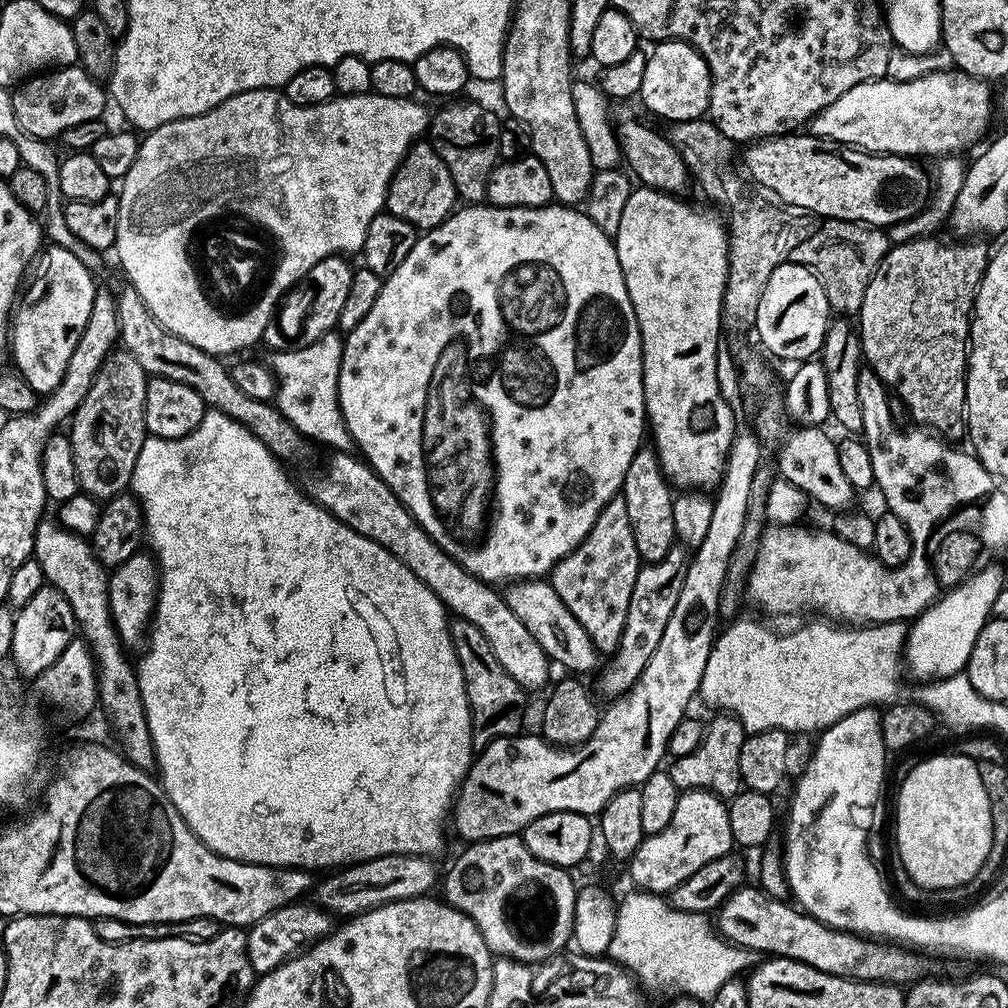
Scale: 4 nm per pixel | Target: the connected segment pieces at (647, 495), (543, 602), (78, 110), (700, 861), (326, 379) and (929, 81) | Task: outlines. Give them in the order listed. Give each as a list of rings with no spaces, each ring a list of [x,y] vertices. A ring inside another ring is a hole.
[[[642,446],[630,458],[630,467],[624,475],[622,495],[626,502],[626,514],[630,514],[630,530],[634,530],[634,546],[641,561],[663,560],[669,555],[672,544],[677,543],[674,530],[674,492],[668,489],[669,481],[660,469],[660,459],[652,446]]]
[[[533,578],[509,583],[507,588],[508,608],[514,610],[514,618],[518,618],[518,622],[522,622],[522,626],[526,626],[530,634],[534,634],[534,642],[542,646],[542,650],[553,665],[561,664],[562,667],[569,668],[572,671],[569,673],[572,674],[597,671],[598,653],[592,644],[592,639],[588,637],[586,630],[582,630],[578,618],[574,618],[574,614],[566,610],[562,598],[558,598],[552,583],[544,578]]]
[[[61,66],[43,74],[33,74],[15,85],[10,95],[14,118],[18,118],[20,129],[27,136],[34,136],[45,142],[51,141],[51,136],[59,137],[66,130],[70,130],[70,126],[99,120],[105,115],[106,92],[101,81],[84,72],[79,66]]]
[[[684,790],[678,798],[678,806],[674,806],[674,818],[670,818],[670,826],[653,836],[645,836],[638,846],[631,860],[627,861],[626,868],[632,875],[637,889],[657,894],[670,894],[679,888],[694,870],[702,870],[706,862],[714,862],[714,858],[722,858],[727,852],[733,851],[732,835],[730,834],[730,818],[728,805],[721,797],[707,790]]]
[[[330,331],[314,342],[295,347],[274,353],[270,361],[276,382],[276,407],[309,441],[329,444],[332,450],[351,449],[352,435],[346,430],[338,402],[338,370],[344,349],[343,339],[335,331]]]
[[[941,70],[939,72],[931,72],[930,74],[926,74],[925,76],[915,76],[913,80],[898,80],[895,78],[881,78],[879,80],[867,80],[866,82],[862,82],[858,86],[854,86],[850,90],[846,90],[846,94],[842,94],[840,97],[837,98],[834,102],[830,102],[830,106],[826,106],[821,110],[821,112],[816,113],[815,116],[812,117],[810,121],[810,132],[811,135],[818,136],[822,140],[832,140],[835,144],[846,144],[854,148],[861,149],[866,152],[870,152],[873,154],[887,154],[889,156],[903,156],[905,158],[916,158],[919,157],[919,152],[921,152],[924,156],[940,156],[943,152],[952,152],[948,154],[956,154],[956,151],[959,148],[964,148],[967,144],[972,144],[975,142],[976,139],[979,138],[980,135],[983,134],[984,131],[988,128],[988,119],[991,116],[994,116],[994,92],[991,92],[989,81],[987,80],[980,80],[977,76],[971,76],[970,74],[966,74],[965,72],[961,72],[959,70],[951,70],[952,72],[948,72],[949,70]]]

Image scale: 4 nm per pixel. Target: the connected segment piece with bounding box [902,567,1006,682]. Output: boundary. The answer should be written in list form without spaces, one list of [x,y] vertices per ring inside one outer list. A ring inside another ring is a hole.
[[[983,568],[973,571],[956,587],[947,589],[940,599],[929,604],[911,621],[906,632],[902,660],[907,671],[909,668],[920,682],[928,682],[933,678],[944,680],[967,669],[974,642],[990,619],[994,598],[998,598],[1001,588],[1006,584],[998,569]]]

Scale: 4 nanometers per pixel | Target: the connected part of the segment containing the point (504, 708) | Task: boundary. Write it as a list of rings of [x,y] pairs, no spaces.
[[[453,619],[449,623],[448,633],[454,646],[454,654],[458,658],[458,666],[462,666],[462,678],[472,711],[473,749],[482,750],[498,738],[517,735],[524,724],[525,689],[514,682],[514,678],[506,674],[506,670],[502,670],[502,662],[498,662],[494,646],[486,642],[486,634],[482,634],[482,630],[478,630],[474,622]]]

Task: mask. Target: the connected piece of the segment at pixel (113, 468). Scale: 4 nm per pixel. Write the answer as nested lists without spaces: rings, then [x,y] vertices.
[[[113,350],[102,362],[88,393],[70,417],[76,483],[81,493],[107,502],[131,485],[134,462],[146,438],[144,399],[148,382],[149,377],[129,352]]]

